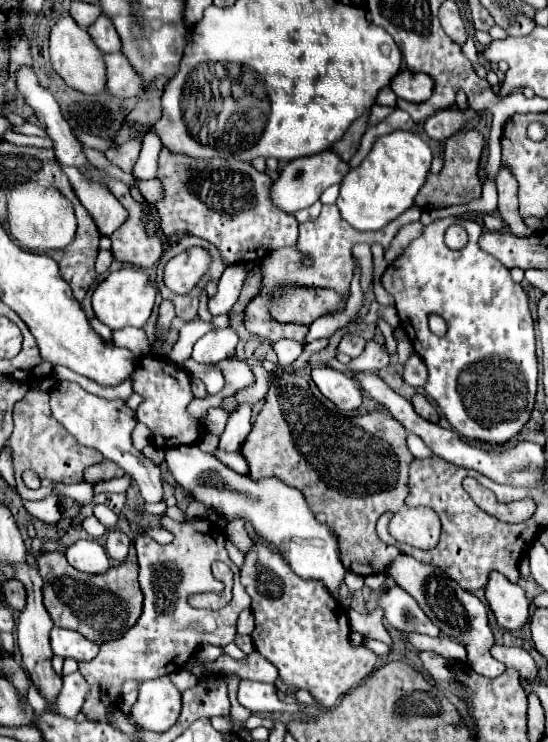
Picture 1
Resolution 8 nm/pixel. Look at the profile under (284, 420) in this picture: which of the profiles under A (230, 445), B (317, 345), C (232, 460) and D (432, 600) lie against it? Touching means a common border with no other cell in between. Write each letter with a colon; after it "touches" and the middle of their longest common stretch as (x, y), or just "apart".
A: touches (246, 437)
B: touches (290, 371)
C: touches (245, 461)
D: touches (390, 563)

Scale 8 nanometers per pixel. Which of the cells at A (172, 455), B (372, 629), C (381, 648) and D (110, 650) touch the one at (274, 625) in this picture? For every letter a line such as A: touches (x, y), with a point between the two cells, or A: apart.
A: touches (293, 570)
B: touches (348, 621)
C: touches (370, 649)
D: touches (244, 589)

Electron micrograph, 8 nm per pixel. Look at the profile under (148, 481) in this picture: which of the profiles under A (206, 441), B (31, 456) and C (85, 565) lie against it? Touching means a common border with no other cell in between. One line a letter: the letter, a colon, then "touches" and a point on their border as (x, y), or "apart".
A: apart
B: touches (69, 432)
C: apart

